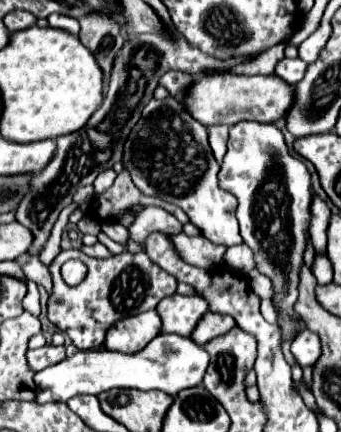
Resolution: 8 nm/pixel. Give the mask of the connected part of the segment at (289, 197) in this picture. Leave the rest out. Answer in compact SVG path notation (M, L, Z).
M237 122L229 130L229 146L221 164L219 184L239 200L237 220L241 236L255 254L257 270L273 282L275 308L289 314L301 330L303 326L293 312L293 304L299 294L299 262L303 262L305 230L311 218L311 180L307 166L289 154L283 134L275 124Z

